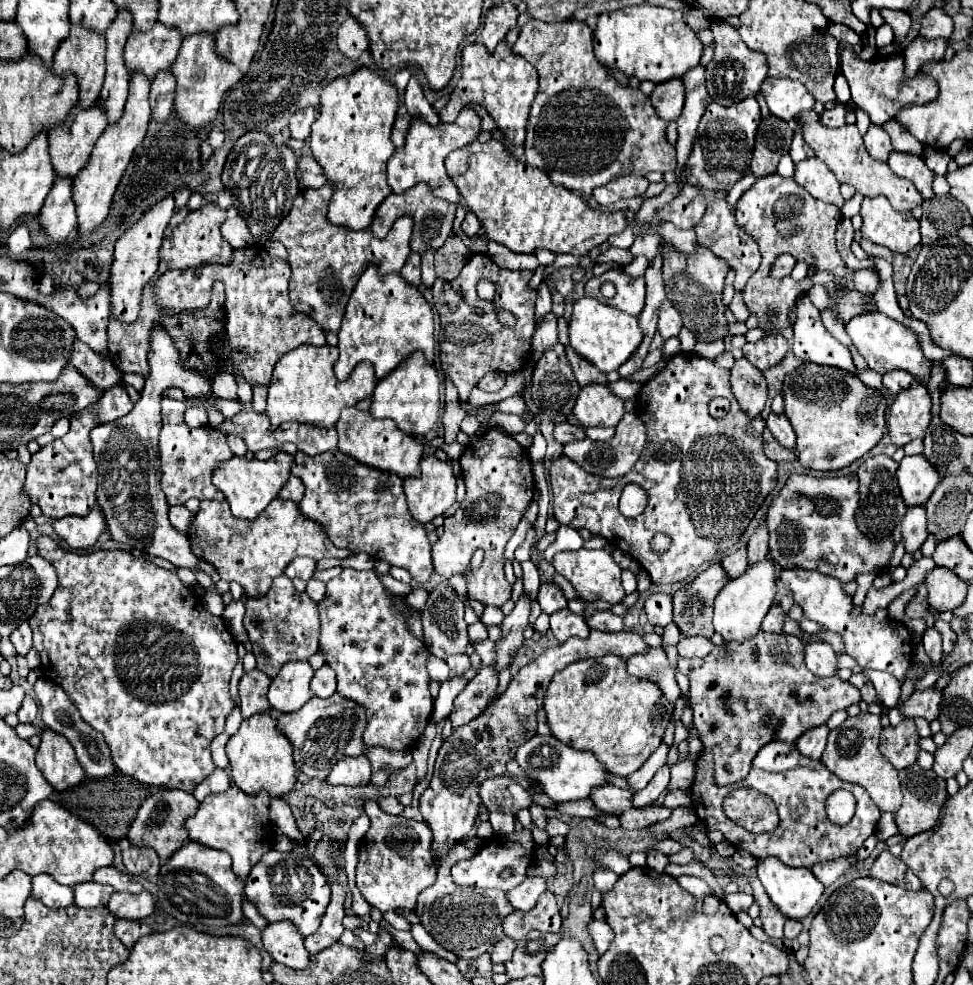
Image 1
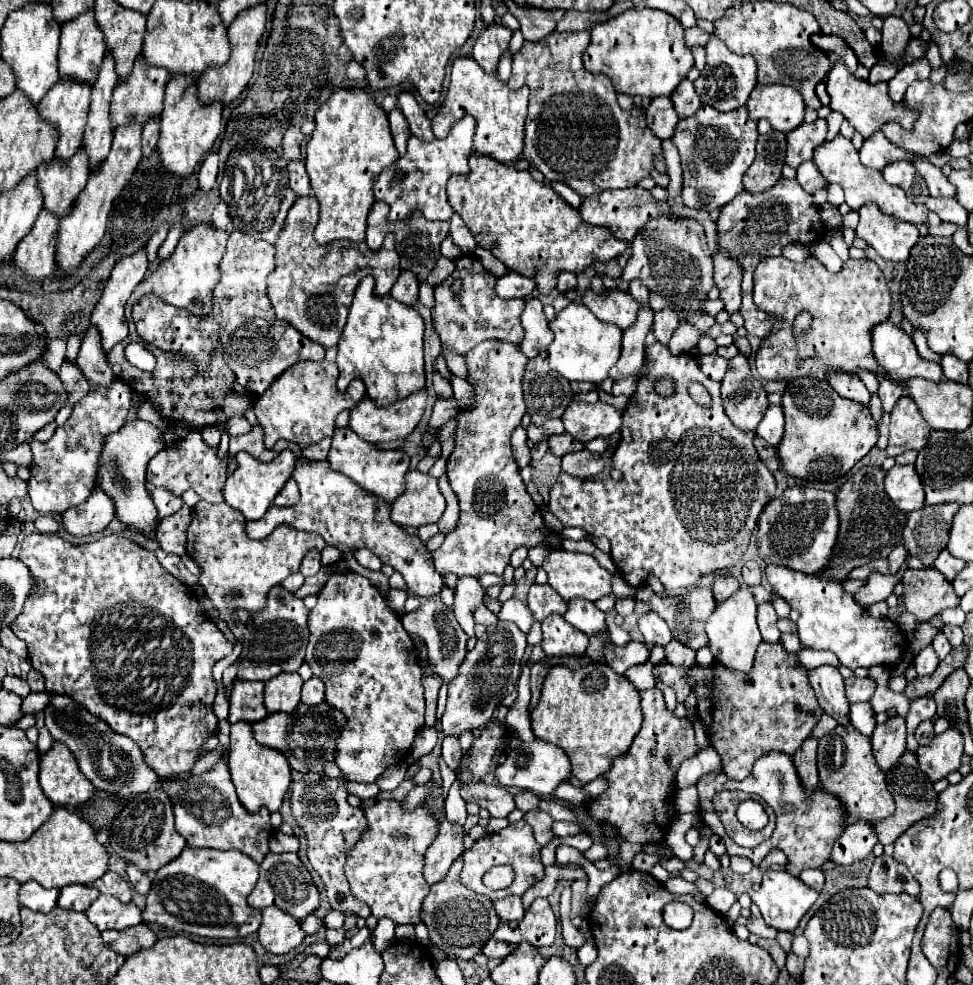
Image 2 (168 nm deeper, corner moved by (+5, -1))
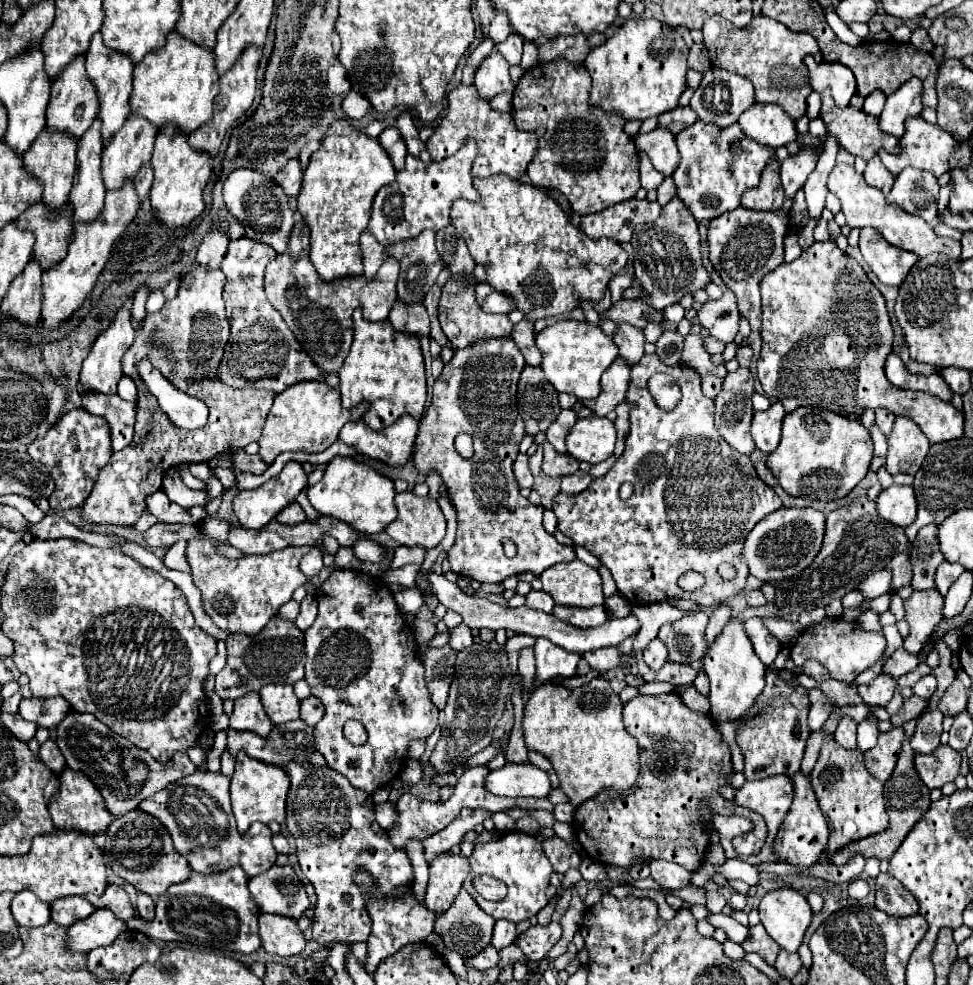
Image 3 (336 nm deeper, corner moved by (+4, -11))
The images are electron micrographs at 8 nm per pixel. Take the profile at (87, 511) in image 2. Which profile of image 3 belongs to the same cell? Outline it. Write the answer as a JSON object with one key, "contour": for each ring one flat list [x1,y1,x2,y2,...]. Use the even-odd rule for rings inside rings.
{"contour":[[197,266,195,274,181,278,179,292,173,300,165,302,161,312,149,314,143,328,137,330,133,346,123,356,123,370,139,388,137,422,131,444,113,454,109,464,101,468,93,492,83,504,83,518,95,524,135,524,145,512,145,496,161,488,163,474,183,462,209,462,219,454,233,454,261,436,263,422,273,404,275,392,253,390,253,394,225,394,227,386,219,382,219,364,225,344,229,340,229,320,225,316,225,302,221,298,225,274,209,266],[149,356,151,364,175,384,181,392,203,400,209,408,209,420,199,430,175,428,165,412,159,408,157,398,147,390,137,372,137,362]]}

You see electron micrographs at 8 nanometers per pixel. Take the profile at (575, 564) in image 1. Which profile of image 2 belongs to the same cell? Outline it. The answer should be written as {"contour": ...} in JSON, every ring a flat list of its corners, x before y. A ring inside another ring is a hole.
{"contour":[[552,550,552,554,544,560,542,568,548,572,548,584,566,600,572,598,586,598,598,600,602,596,612,594,612,574,598,564,598,560,590,554,582,552,568,552,568,550]]}

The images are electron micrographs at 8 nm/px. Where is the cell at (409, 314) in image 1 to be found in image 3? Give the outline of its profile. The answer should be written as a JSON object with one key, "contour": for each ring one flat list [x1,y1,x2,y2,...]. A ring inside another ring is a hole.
{"contour":[[361,310,353,314,353,344,349,356,339,370,341,378,341,400,345,408,357,406,359,402,367,400,369,410,363,416,363,422,371,430,381,430,391,426,397,418,409,414,415,420,423,416,425,400,427,400,427,386,425,386,425,366,421,356,419,340,411,334,403,334,393,330,387,322,367,322,361,316]]}

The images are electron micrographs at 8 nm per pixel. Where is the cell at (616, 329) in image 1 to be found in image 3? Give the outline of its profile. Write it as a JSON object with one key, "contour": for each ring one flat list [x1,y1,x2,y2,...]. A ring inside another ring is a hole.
{"contour":[[565,320,543,328,537,334,535,344,543,354,541,370,545,374,545,380,549,380,549,384,553,384,557,392,575,394,579,400,585,400,585,398,589,400,599,396,601,374,619,356,617,346,609,336,601,332,599,326,591,326,587,322,575,322,575,320]]}

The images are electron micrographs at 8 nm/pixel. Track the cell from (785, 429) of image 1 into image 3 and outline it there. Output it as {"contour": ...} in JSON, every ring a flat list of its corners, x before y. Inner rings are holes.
{"contour":[[779,402,771,404,771,408,765,412,755,412,753,424,751,424,751,436,759,450,771,454,779,446,783,416,785,416,785,410]]}

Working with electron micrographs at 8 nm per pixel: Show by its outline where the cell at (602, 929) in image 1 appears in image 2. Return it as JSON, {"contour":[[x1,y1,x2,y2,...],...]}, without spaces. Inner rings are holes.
{"contour":[[566,887,560,898,560,922,562,924,562,936,564,936,564,942,572,948,580,948,584,946,588,940,592,940,592,934,590,932,582,932,580,928,576,928,572,924,570,919,571,909,571,888]]}

